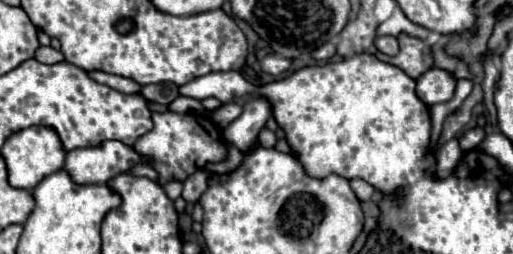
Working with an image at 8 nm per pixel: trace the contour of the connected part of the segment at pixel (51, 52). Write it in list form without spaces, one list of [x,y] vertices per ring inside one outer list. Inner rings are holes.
[[[40,47],[36,51],[36,61],[44,63],[44,65],[56,65],[56,63],[62,63],[64,57],[62,57],[60,51],[56,51],[52,47]]]

